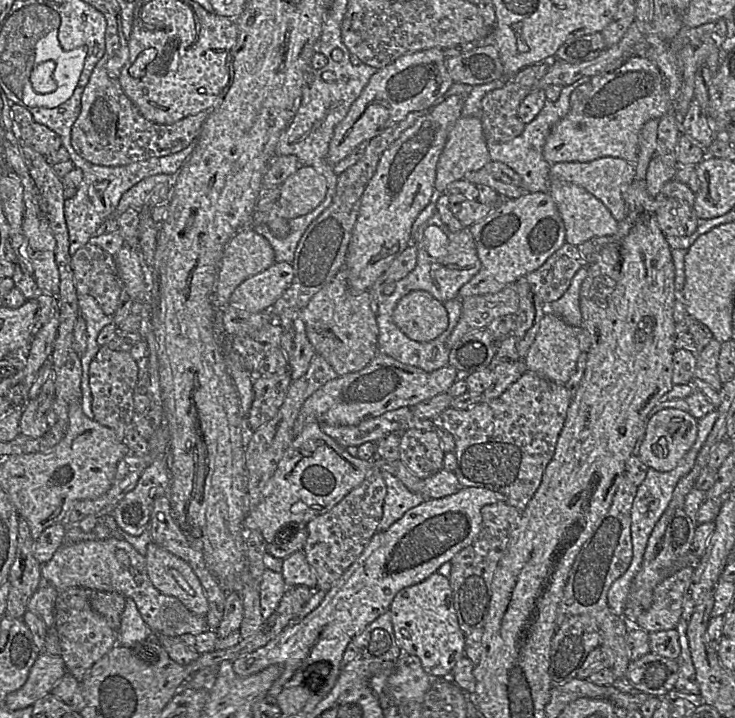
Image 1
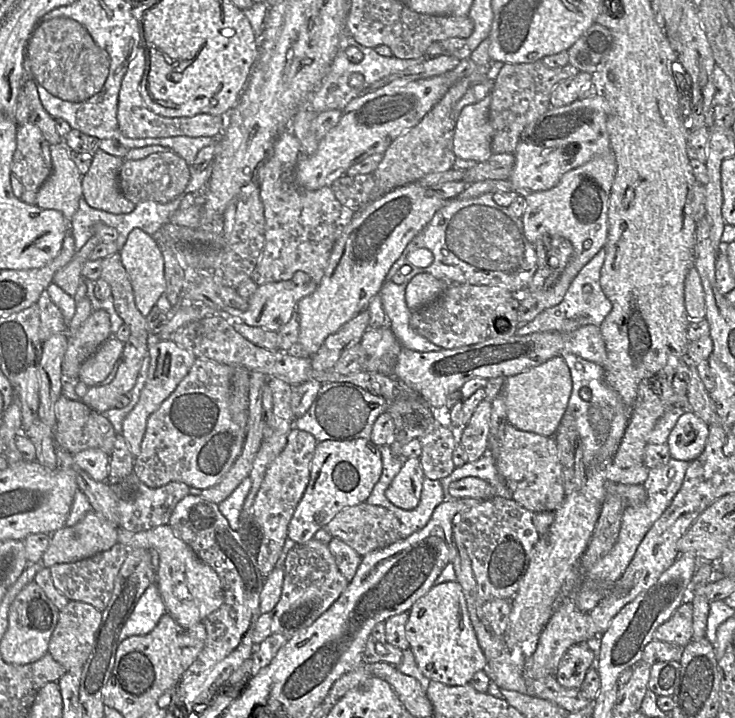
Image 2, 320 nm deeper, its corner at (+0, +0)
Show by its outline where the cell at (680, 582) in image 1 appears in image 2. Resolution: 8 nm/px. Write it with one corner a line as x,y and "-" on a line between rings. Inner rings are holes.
687,599
656,629
654,638
685,647
693,639
692,622
692,604

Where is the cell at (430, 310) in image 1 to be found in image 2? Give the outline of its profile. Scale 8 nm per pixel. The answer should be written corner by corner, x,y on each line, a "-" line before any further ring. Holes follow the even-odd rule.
428,273
417,274
406,287
406,304
412,311
419,309
437,299
446,289
446,281

